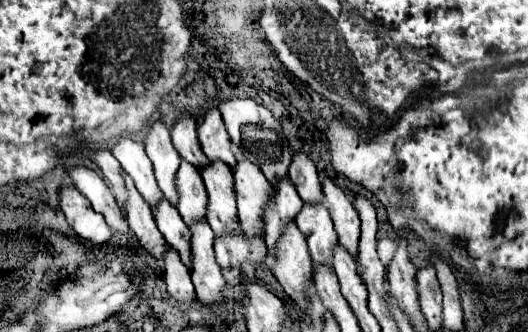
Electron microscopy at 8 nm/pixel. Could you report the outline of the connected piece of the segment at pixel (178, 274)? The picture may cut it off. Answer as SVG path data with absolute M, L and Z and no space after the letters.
M168 248L166 252L166 266L164 266L164 280L166 280L166 290L168 294L182 302L182 304L192 304L196 300L194 294L194 284L190 280L190 272L188 268L180 262L178 254Z

